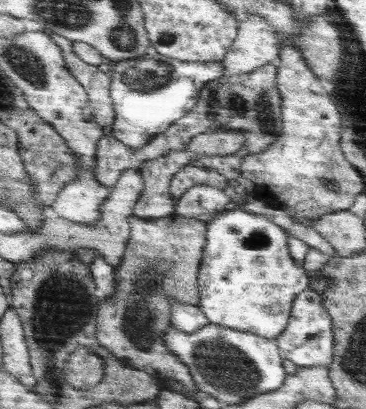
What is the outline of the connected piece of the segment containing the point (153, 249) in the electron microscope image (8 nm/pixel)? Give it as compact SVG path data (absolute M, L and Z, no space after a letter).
M171 213L166 217L158 219L146 219L139 218L134 215L128 218L129 226L131 227L131 236L127 241L126 251L123 253L122 261L114 269L115 276L115 292L108 298L100 300L99 310L97 311L97 338L98 341L106 348L118 361L124 362L126 365L132 366L140 371L149 373L152 377L155 377L164 388L167 387L168 380L176 380L183 386L186 386L189 390L198 393L196 390L195 381L192 374L188 371L188 368L184 365L180 358L177 358L174 353L165 346L163 335L171 328L171 299L175 299L180 303L188 303L195 306L199 305L200 294L197 286L197 277L199 275L199 268L201 259L203 258L203 249L206 241L206 218L186 218L176 213Z

